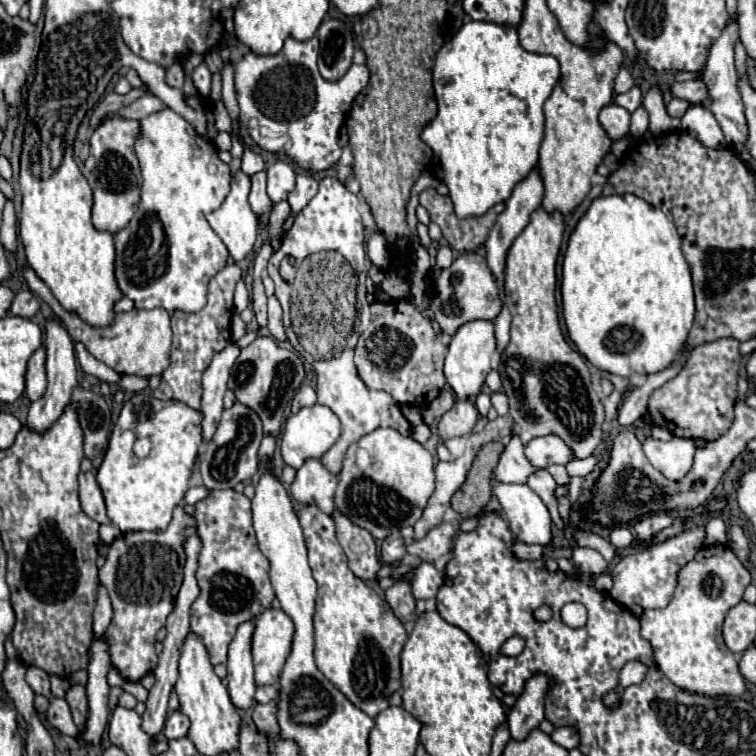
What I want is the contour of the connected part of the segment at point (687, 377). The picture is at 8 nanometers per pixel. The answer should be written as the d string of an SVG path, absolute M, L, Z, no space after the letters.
M718 339L714 343L706 343L702 347L696 347L690 351L686 365L682 371L662 387L658 387L650 399L648 399L648 415L654 425L668 429L676 437L686 437L686 439L696 439L702 437L706 441L714 441L722 437L728 427L734 421L734 401L736 401L736 381L738 381L738 367L740 367L740 351L738 351L740 341L736 339Z

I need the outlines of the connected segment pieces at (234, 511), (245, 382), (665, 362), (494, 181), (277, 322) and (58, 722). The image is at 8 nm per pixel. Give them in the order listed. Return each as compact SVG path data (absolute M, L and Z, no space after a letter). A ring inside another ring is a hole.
M224 489L210 491L194 507L202 549L198 553L196 571L200 595L190 607L190 631L206 645L210 663L218 665L226 663L228 645L238 625L252 621L258 613L266 611L274 599L274 589L268 577L270 563L258 549L252 529L250 499L234 489Z
M260 335L254 343L250 343L246 349L242 349L240 357L236 359L230 379L228 379L228 389L234 391L236 399L250 407L258 417L262 419L264 433L278 435L280 425L284 419L284 407L288 401L292 401L294 393L300 389L300 383L304 379L304 363L302 357L296 351L288 351L278 347L278 343L272 337Z
M610 195L610 197L596 197L588 211L580 217L580 221L576 223L570 239L568 239L568 247L564 253L564 261L562 261L562 283L560 283L560 291L562 291L562 311L564 311L564 321L568 327L568 335L570 339L576 343L578 351L600 371L608 371L620 377L630 377L634 373L640 375L650 375L650 373L658 373L662 369L666 369L676 355L682 351L686 337L690 333L690 327L694 323L694 291L692 291L692 277L690 277L690 267L680 251L680 235L676 233L676 227L672 221L666 219L666 215L652 207L650 203L646 203L644 199L636 197L636 195Z
M468 21L438 51L432 77L438 115L422 131L422 139L434 151L430 171L436 179L448 185L458 217L484 215L496 203L506 201L516 183L520 183L536 167L538 149L544 137L542 107L560 79L560 65L552 55L538 55L522 49L516 27L512 25Z
M274 295L268 297L268 329L274 335L274 339L278 341L286 339L284 327L282 327L282 307Z
M52 699L46 715L48 715L50 725L60 729L64 735L70 735L70 737L78 735L78 727L72 721L72 713L70 713L70 707L68 707L66 699Z

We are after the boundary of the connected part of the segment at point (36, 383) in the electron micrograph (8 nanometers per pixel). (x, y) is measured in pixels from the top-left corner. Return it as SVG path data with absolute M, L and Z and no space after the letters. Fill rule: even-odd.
M38 349L30 361L28 361L28 371L26 371L26 397L30 401L36 401L44 395L46 391L46 351Z

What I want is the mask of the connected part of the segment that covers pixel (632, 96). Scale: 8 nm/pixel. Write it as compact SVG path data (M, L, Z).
M632 87L630 91L616 95L616 97L614 97L614 103L616 103L616 105L620 105L620 107L624 107L624 109L628 109L630 113L634 113L634 109L638 109L638 107L640 107L640 103L642 103L640 87Z

